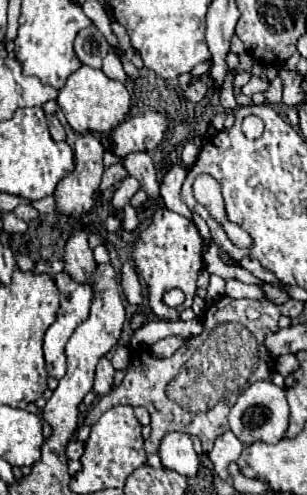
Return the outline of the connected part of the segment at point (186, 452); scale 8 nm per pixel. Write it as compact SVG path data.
M169 432L159 446L161 464L181 476L195 476L199 468L199 456L193 450L193 442L185 432Z

